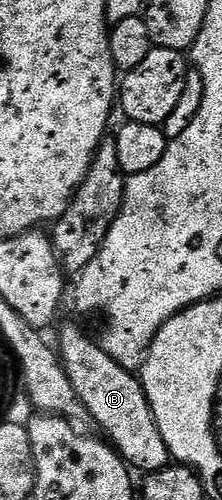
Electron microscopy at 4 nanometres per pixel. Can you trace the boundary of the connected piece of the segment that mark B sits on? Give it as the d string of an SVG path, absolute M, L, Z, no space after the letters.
M73 322L67 323L58 332L55 346L61 366L71 380L71 388L75 388L85 406L86 415L97 421L98 428L102 430L100 433L126 463L134 471L141 470L145 474L170 465L169 449L163 440L163 432L159 432L159 424L155 424L140 377L134 371L123 368L106 352L100 341L93 339L92 342Z

